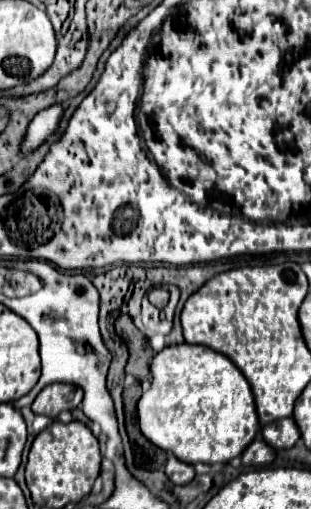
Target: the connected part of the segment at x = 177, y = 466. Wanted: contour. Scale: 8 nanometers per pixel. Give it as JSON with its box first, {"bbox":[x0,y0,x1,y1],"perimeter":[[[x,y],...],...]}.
{"bbox":[165,454,195,484],"perimeter":[[[169,454],[169,458],[167,458],[165,472],[167,472],[169,480],[175,482],[175,484],[187,484],[187,482],[191,482],[193,476],[195,476],[193,466],[191,466],[191,464],[185,464],[185,462],[181,462],[181,460],[177,460],[173,454]]]}

